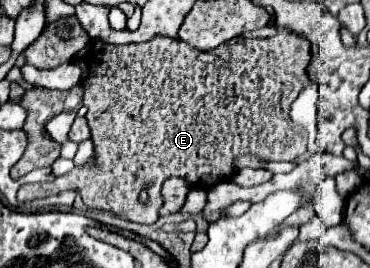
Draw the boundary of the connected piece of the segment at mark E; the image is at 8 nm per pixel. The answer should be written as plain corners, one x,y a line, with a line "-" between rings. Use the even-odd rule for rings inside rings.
290,31
248,41
236,36
208,53
168,37
156,37
138,45
102,43
98,51
92,51
92,69
84,69
82,73
82,85
86,87
84,105
88,107
86,119
96,147
96,167
74,167
68,175
50,183
22,185
18,189
18,201
24,203
62,191
78,191
90,209
110,211
120,219
152,225
158,221
158,211
164,203
160,187
172,175
184,177
194,187
212,187
222,179
230,179
238,155
252,153
266,161
284,161
284,151
294,135
290,105
309,83
310,59
310,41
-
142,189
150,195
148,205
138,201

